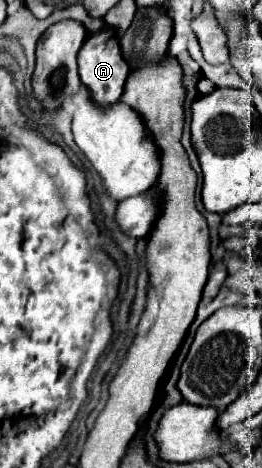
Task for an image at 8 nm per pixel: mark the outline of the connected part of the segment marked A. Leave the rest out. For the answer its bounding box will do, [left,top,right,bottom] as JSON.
[79,28,129,108]

